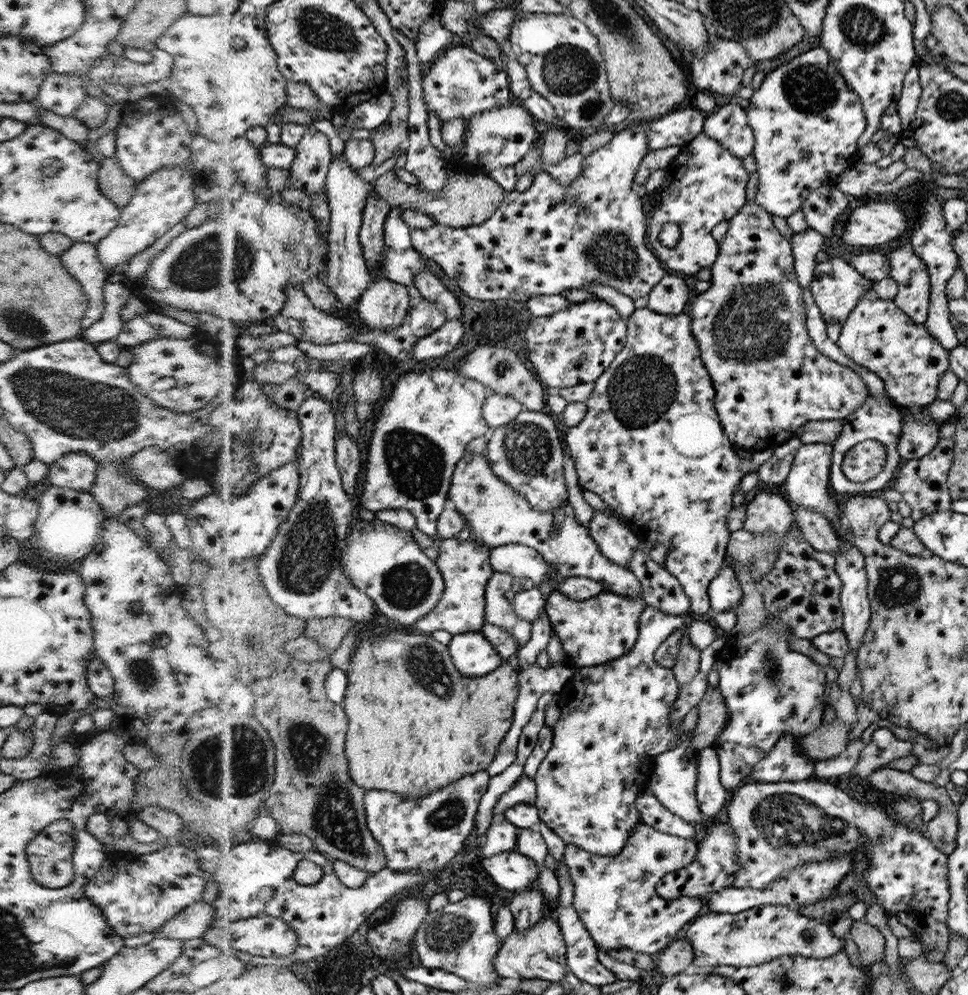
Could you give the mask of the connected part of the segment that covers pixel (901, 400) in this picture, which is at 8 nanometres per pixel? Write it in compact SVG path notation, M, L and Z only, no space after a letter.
M872 287L841 324L841 333L836 344L853 362L875 372L885 382L887 396L902 407L917 409L936 401L938 385L941 384L944 373L949 370L950 350L938 342L925 324L915 323L901 307L896 305L893 299L882 299Z

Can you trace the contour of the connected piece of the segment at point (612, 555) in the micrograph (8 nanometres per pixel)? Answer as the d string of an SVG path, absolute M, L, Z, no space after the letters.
M594 510L588 529L606 559L626 568L632 561L630 557L634 557L640 548L641 539L637 537L637 533L622 524L612 513Z

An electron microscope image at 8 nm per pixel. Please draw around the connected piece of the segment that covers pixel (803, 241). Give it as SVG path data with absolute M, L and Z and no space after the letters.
M810 227L798 234L794 234L794 255L796 258L797 277L802 288L809 288L815 278L817 254L823 249L826 238L823 234L812 230Z

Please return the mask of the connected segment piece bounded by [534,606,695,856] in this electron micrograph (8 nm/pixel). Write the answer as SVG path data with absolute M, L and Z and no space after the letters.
M646 606L644 613L640 617L640 636L632 649L625 656L620 657L616 661L607 662L604 665L596 666L578 666L574 667L573 677L567 683L563 691L563 698L560 705L560 717L558 722L552 728L553 730L553 746L548 752L548 756L541 762L540 768L535 774L535 783L537 786L537 797L535 798L535 807L537 808L539 817L546 827L550 828L554 834L558 835L566 844L574 844L582 850L587 850L592 854L614 856L621 852L626 846L630 836L633 835L634 829L640 824L640 811L636 810L634 802L639 797L636 792L640 792L638 782L649 782L651 778L656 756L660 756L672 742L681 740L680 744L690 746L690 742L694 738L694 732L690 731L687 735L680 735L682 730L682 721L671 725L671 710L678 697L678 686L676 675L672 669L658 665L654 660L654 651L678 629L684 628L684 617L678 615L666 615L666 612L658 611L658 608Z

